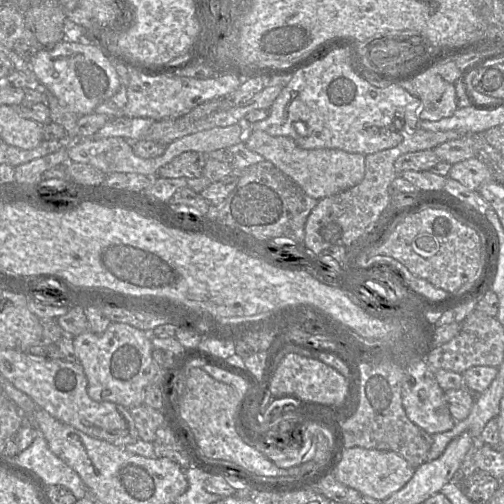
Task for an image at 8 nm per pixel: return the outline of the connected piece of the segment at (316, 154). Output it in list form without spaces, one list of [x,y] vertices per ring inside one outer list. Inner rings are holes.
[[[246,126],[243,143],[250,150],[273,163],[296,183],[305,194],[319,200],[345,191],[358,183],[365,174],[365,155],[334,148],[303,149],[289,137],[271,136],[264,131]]]

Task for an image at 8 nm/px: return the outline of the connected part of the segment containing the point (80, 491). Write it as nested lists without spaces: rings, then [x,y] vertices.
[[[38,434],[27,449],[11,459],[39,477],[47,487],[66,487],[77,500],[88,496],[88,489],[79,475],[50,451],[42,434]]]

